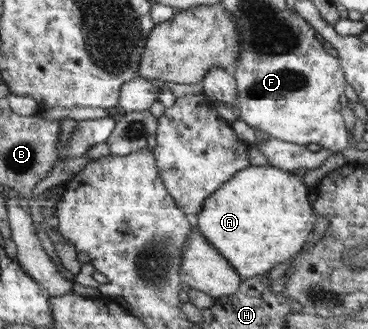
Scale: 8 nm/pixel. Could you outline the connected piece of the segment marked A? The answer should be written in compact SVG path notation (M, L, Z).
M271 164L251 165L238 172L226 182L217 193L205 201L203 210L197 215L200 233L235 267L243 279L268 274L277 264L287 262L299 254L311 238L315 222L319 220L314 211L314 204L309 202L309 192L314 188L307 187L300 175L293 171L281 170Z

